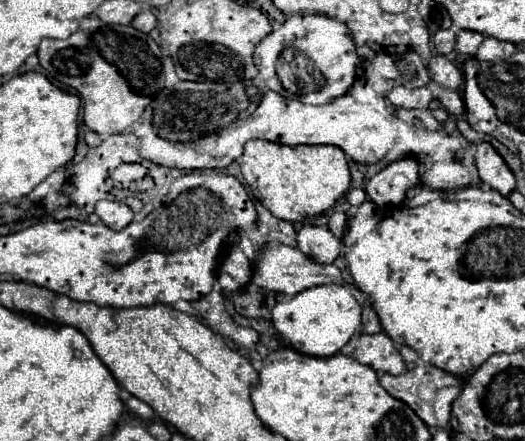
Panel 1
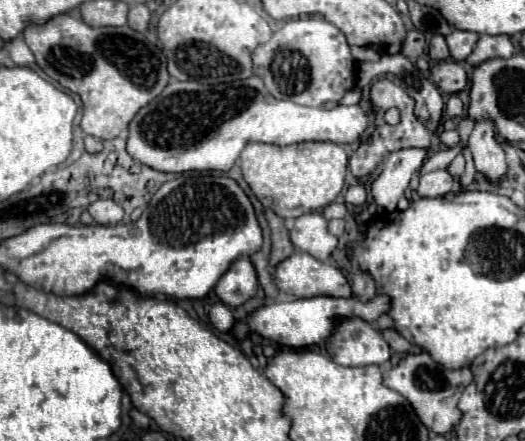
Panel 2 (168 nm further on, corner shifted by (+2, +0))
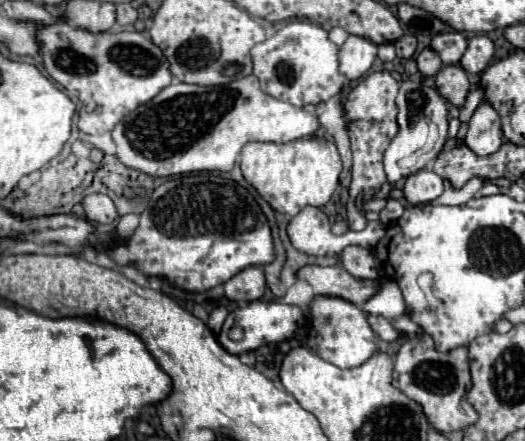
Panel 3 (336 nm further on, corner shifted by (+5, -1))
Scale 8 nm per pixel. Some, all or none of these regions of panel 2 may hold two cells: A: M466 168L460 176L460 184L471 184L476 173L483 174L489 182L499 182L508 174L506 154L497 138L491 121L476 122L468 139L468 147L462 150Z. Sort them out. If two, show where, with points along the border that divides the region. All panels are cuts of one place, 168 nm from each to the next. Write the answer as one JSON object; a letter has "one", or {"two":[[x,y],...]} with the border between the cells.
{"A":{"two":[[468,147],[473,160],[476,172]]}}

